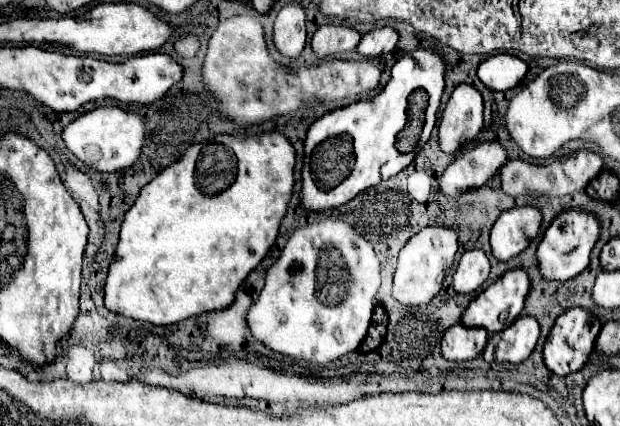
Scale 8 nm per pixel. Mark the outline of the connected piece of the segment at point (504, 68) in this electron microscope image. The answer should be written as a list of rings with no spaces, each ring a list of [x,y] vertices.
[[[492,55],[478,67],[480,81],[492,91],[508,91],[526,75],[528,65],[514,55]]]

